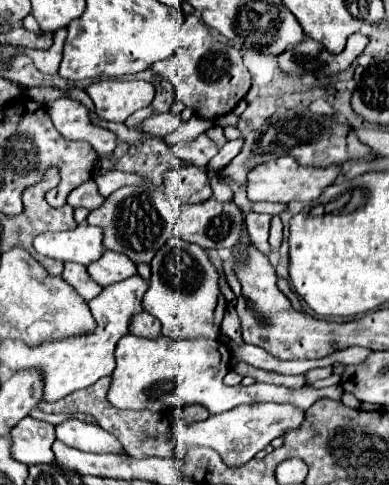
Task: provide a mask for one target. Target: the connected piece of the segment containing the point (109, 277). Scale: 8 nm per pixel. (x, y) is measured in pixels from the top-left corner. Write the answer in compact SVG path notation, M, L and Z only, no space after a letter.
M108 249L100 259L92 261L88 265L88 275L102 287L128 279L134 273L136 273L136 265L128 257L124 257L116 251L108 251Z

